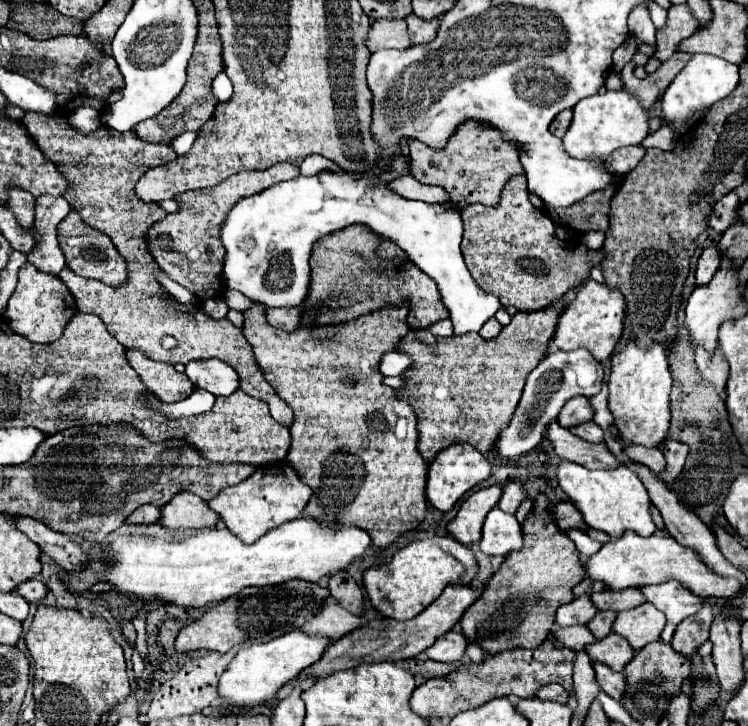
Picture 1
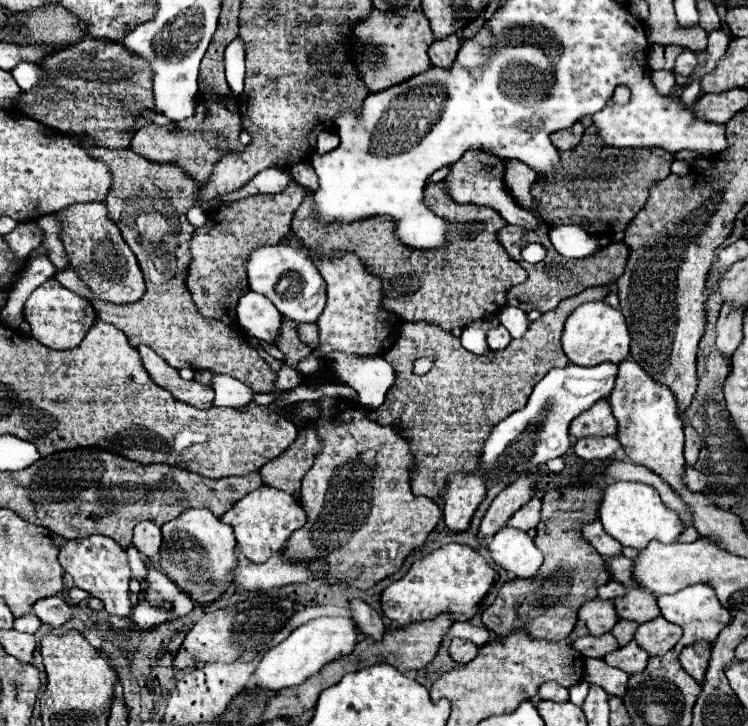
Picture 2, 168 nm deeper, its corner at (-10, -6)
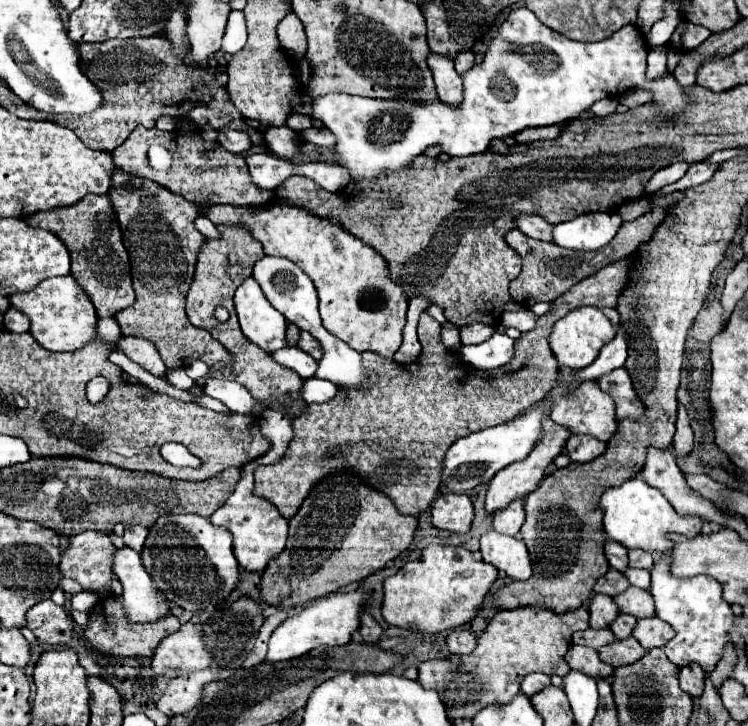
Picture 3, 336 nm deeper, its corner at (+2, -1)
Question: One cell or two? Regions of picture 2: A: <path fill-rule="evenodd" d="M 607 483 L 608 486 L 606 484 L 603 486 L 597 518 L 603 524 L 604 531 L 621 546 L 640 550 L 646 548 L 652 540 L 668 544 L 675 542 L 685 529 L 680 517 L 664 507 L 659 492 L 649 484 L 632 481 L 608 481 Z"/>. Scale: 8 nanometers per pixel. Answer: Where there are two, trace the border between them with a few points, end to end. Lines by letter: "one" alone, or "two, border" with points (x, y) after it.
A: one

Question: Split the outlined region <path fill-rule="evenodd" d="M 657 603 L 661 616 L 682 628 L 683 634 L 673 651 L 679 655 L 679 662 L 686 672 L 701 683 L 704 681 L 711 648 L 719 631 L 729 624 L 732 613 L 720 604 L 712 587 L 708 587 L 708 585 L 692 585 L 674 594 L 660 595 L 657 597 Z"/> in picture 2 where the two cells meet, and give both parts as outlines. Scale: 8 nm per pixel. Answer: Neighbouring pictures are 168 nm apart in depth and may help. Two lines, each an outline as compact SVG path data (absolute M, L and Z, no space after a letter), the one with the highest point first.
M692 585L674 594L660 595L657 597L657 603L661 616L682 628L683 634L673 649L676 655L680 655L682 649L699 640L707 640L708 643L714 645L719 631L729 624L732 615L720 604L712 587L708 587L708 585Z
M699 640L691 646L686 646L680 652L679 662L681 666L699 683L704 681L712 647L713 644L708 643L707 640Z

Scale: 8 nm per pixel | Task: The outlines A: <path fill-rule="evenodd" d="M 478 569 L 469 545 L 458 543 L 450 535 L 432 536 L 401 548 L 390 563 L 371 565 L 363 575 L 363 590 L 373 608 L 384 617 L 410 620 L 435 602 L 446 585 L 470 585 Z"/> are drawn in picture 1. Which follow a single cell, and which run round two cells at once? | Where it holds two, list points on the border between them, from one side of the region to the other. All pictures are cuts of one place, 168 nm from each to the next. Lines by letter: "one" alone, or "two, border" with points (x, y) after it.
A: one

